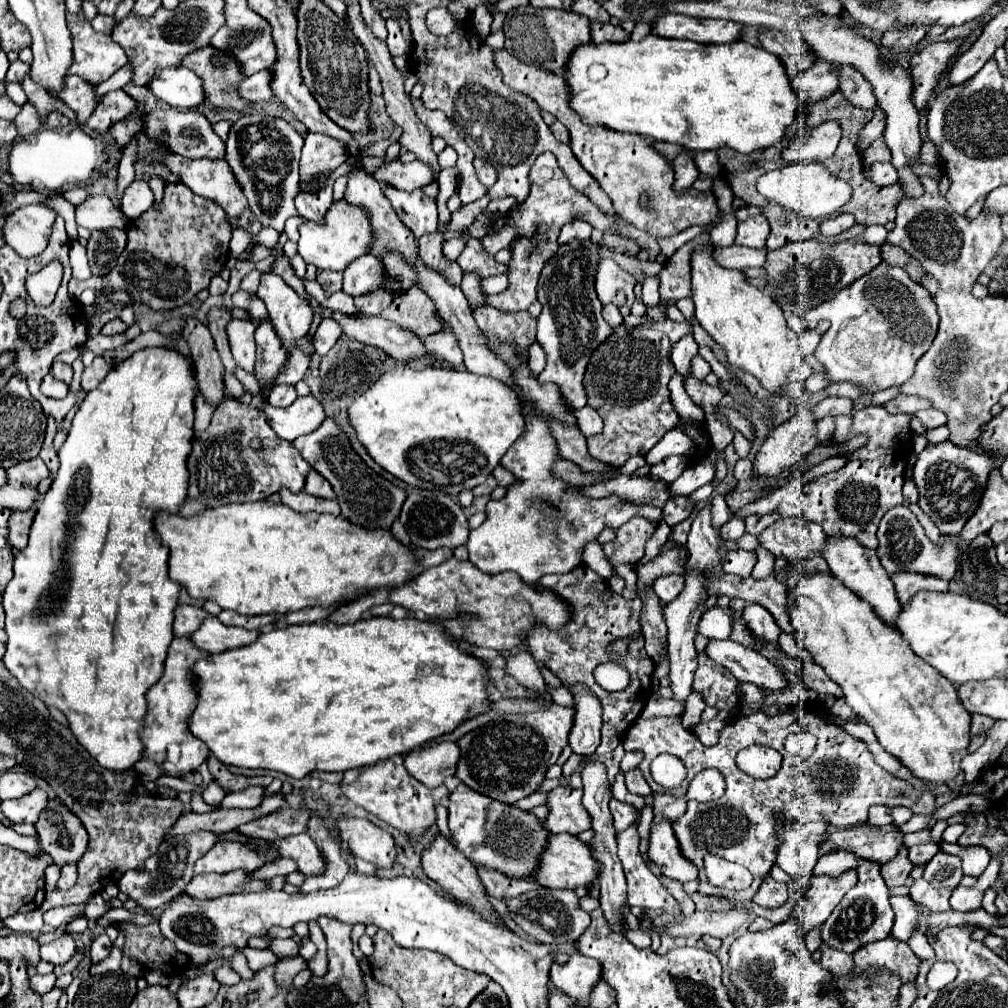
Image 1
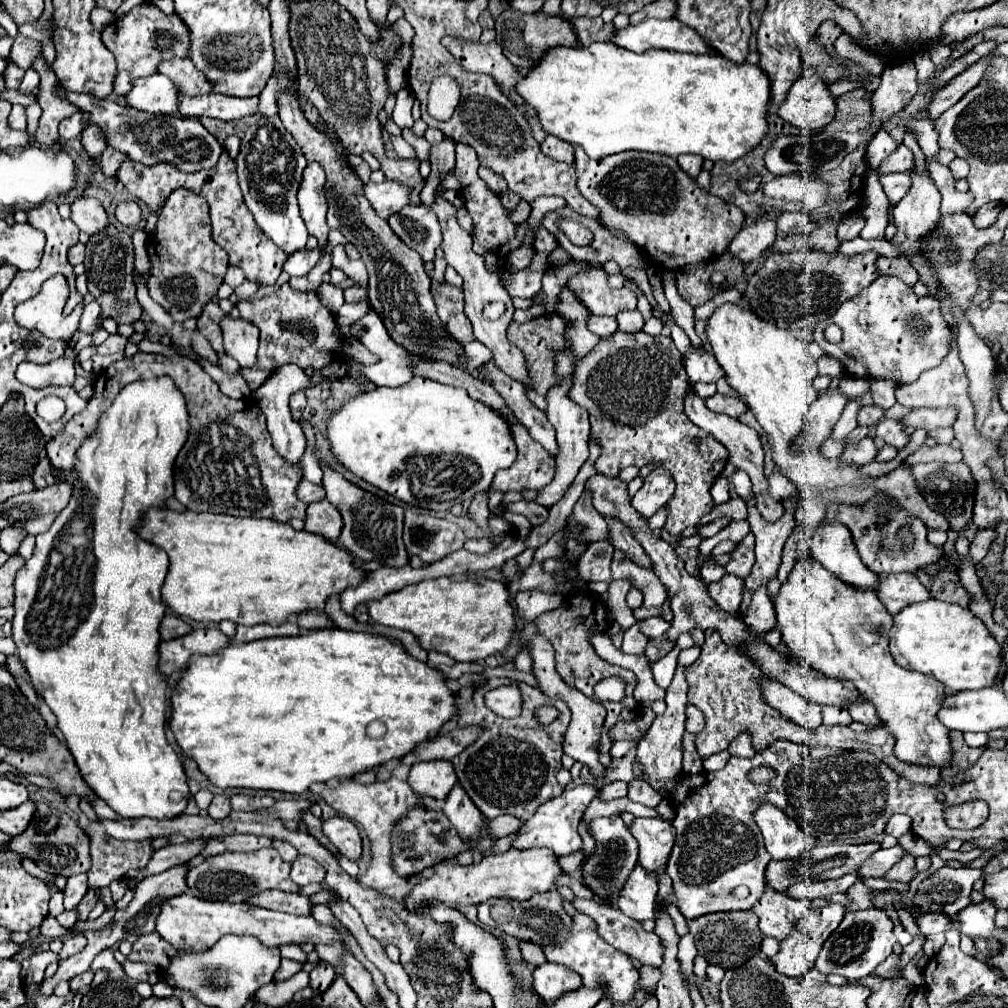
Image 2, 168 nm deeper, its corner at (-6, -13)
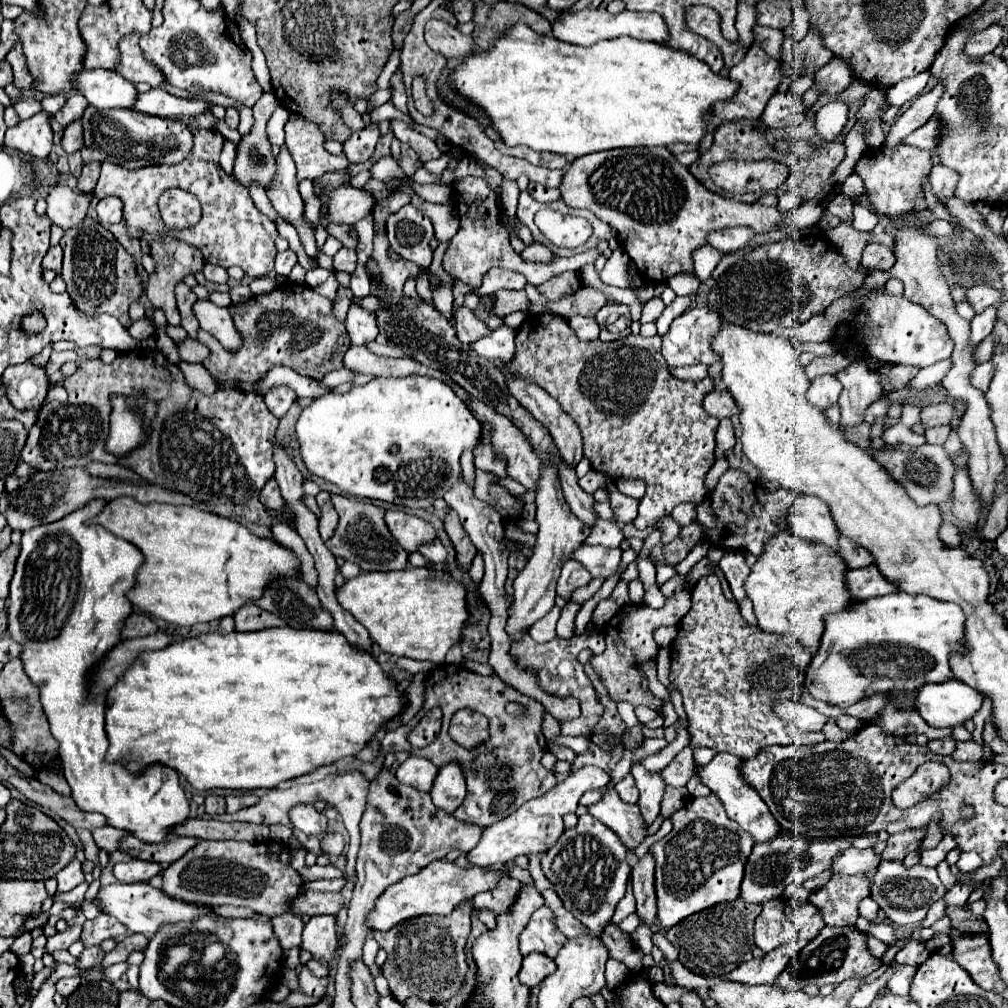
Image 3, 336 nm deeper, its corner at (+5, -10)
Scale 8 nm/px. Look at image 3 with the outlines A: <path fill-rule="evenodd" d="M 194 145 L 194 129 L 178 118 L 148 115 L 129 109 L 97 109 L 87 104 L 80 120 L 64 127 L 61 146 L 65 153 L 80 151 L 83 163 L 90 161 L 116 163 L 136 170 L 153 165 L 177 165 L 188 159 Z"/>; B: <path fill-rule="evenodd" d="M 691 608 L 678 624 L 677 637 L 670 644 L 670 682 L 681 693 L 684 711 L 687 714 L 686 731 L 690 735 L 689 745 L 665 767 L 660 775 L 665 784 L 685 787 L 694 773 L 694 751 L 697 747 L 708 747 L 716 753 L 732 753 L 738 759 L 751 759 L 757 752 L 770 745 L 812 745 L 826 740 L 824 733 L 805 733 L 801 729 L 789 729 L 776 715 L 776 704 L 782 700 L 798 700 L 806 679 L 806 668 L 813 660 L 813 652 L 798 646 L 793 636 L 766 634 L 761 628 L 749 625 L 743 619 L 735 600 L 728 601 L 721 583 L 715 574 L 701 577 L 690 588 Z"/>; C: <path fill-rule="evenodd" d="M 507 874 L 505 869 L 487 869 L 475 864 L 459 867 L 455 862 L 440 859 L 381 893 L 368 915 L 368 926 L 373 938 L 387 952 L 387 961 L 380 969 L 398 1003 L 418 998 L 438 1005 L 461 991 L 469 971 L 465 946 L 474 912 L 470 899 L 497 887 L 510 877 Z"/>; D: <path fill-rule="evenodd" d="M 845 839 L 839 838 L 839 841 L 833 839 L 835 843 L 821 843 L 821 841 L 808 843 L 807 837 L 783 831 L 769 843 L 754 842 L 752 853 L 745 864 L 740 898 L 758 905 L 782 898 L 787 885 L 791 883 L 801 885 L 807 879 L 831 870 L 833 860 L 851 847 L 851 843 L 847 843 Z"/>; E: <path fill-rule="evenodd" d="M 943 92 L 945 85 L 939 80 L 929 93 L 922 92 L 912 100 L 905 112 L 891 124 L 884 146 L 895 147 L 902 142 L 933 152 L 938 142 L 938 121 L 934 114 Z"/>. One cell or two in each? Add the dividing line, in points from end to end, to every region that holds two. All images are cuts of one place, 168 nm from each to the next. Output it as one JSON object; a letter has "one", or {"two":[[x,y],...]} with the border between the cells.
{"A":{"two":[[80,120],[83,136],[80,151]]},"B":"one","C":{"two":[[469,902],[457,905],[447,914],[421,914],[406,918],[386,930],[372,930]]},"D":"one","E":{"two":[[933,115],[925,124],[913,130],[902,142]]}}

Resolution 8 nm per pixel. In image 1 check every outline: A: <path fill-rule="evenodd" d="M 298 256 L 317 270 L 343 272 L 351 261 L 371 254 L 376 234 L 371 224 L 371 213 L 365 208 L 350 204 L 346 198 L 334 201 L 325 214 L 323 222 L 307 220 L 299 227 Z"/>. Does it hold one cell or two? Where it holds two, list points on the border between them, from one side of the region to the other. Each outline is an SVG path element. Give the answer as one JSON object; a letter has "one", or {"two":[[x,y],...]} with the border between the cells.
{"A":"one"}

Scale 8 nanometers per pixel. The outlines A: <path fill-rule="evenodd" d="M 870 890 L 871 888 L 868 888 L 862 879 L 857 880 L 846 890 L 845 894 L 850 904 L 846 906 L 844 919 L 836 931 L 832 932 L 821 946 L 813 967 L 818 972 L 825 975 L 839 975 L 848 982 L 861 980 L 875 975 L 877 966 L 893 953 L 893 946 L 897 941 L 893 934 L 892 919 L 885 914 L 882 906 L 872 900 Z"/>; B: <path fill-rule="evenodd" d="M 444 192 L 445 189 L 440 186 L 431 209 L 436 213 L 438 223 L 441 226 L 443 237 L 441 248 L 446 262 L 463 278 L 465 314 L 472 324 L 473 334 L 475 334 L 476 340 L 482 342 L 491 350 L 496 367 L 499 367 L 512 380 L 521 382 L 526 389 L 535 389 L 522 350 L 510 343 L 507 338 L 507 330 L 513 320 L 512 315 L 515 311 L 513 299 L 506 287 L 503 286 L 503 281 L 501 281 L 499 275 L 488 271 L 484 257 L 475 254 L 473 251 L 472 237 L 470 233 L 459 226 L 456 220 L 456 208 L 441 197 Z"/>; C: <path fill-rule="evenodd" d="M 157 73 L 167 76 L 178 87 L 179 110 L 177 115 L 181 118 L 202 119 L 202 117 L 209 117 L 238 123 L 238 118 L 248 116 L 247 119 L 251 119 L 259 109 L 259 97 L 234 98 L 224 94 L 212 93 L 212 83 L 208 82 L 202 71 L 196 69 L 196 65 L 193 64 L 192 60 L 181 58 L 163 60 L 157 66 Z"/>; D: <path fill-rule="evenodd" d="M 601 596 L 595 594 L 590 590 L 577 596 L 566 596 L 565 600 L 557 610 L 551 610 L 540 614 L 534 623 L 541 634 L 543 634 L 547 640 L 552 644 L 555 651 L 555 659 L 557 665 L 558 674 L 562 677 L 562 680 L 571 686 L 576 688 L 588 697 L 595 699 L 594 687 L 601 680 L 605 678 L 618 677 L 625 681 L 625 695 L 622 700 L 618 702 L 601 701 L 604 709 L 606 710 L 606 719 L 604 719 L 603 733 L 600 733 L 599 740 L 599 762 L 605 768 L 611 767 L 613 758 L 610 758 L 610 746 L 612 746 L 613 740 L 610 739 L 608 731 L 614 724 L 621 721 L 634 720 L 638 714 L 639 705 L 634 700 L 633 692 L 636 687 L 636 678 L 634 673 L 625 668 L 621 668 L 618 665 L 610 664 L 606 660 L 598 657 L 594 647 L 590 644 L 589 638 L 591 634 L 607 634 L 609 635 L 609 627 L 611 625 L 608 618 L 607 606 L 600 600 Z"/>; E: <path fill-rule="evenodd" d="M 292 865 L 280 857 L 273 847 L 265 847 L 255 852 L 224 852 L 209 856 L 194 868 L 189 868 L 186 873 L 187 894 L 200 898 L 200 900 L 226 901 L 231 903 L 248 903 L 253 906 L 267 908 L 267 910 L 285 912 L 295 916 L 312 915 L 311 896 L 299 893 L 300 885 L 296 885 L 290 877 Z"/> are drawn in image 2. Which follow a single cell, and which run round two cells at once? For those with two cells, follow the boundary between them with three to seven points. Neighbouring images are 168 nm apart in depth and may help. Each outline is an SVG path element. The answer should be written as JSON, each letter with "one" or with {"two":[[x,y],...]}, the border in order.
{"A":{"two":[[877,905],[870,909],[845,913]]},"B":"one","C":{"two":[[179,93],[188,95],[211,93]]},"D":"one","E":{"two":[[298,893],[281,889],[266,889],[256,893],[247,902]]}}

